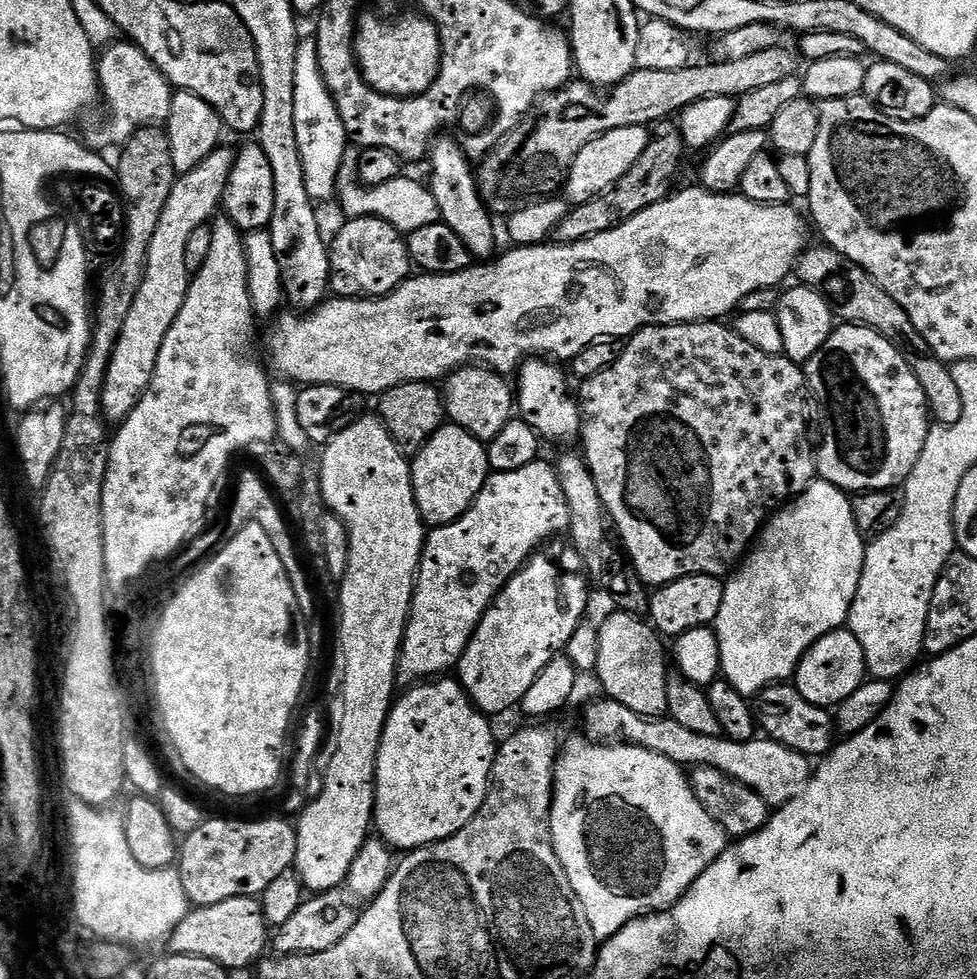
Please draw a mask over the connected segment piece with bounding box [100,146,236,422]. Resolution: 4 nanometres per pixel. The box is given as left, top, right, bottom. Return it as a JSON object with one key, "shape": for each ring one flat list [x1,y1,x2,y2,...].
{"shape":[[227,146,215,148,201,164,194,166,194,170,183,173,177,179,174,190,170,190,170,198,166,198,162,219,158,221,158,230,154,230,144,263,138,298,134,298,134,306,130,306,130,314,122,325,122,334,118,334,118,346,114,346,114,354,106,370,106,382,100,399,105,421,125,420,134,406,138,406,142,394,154,378,158,350,162,350,162,342,170,326,174,326,174,318,178,318,178,310,182,310,182,302,188,293,190,273,186,270,186,241,194,230,205,227,217,215,235,160,233,149]]}

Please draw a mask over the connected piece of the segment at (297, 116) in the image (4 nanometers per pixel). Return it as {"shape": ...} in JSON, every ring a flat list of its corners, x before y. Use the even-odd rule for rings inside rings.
{"shape":[[301,39,294,58,294,134,298,134,298,154,302,154,302,174,306,174,306,190,314,202,336,196,336,179,343,152,350,141,338,118,338,106,326,86,318,66,315,39]]}

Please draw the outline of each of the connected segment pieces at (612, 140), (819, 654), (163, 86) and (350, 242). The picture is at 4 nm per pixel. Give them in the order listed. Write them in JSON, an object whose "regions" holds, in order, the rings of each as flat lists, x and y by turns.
{"regions":[[[622,126,594,138,594,142,586,142,582,150,578,150,578,158,574,158,572,169,564,183,562,196,569,205,585,204,610,190,642,158,650,139,649,129,645,126]],[[842,627,818,638,818,642,808,648,808,653,800,659,800,664,796,667,794,683,802,698,806,698,806,702,816,704,819,708,831,709,850,698,854,690,866,683,868,675,866,658,862,654,862,642,858,642,858,638,854,638,854,634,847,627]],[[109,44,99,53,96,76,100,80,102,104,108,107,109,124,105,126,104,132,115,146,123,146,140,128,160,126,170,118,174,89,137,44]],[[378,217,345,219,340,233,331,237,330,288,340,298,379,298,389,296,398,285,409,279,414,265,408,257,408,241,390,222]]]}

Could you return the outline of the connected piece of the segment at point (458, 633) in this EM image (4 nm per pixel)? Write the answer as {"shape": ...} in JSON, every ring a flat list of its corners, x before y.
{"shape":[[544,463,522,466,522,470,513,472,492,472,466,514,459,516,452,524,444,524,427,533,420,555,420,569,416,572,416,593,412,595,408,624,404,627,404,643,400,645,397,685,415,686,447,673,444,672,447,668,455,669,484,611,492,605,498,593,528,563,543,540,567,529,568,507,562,486,556,477,555,467]]}

